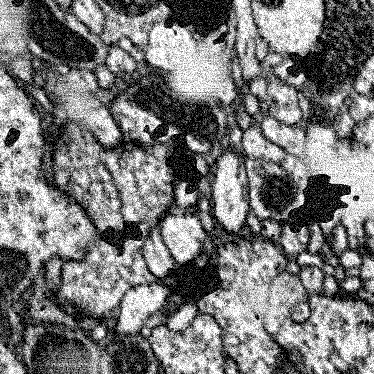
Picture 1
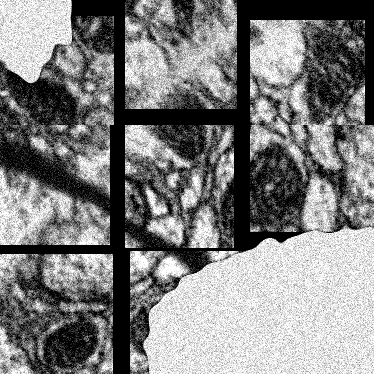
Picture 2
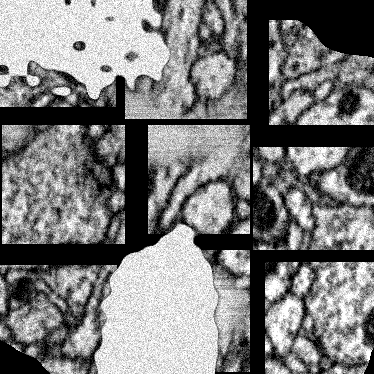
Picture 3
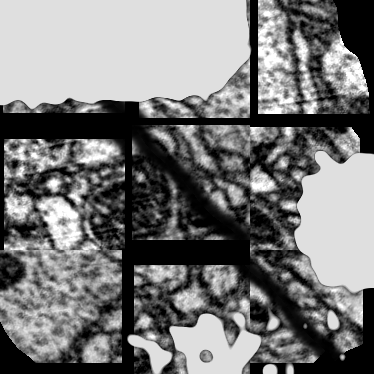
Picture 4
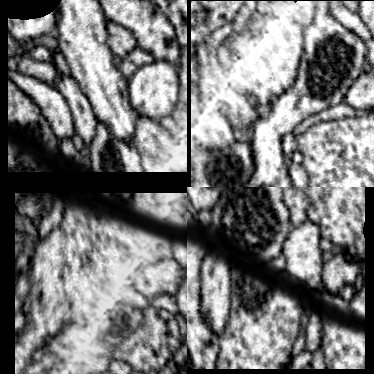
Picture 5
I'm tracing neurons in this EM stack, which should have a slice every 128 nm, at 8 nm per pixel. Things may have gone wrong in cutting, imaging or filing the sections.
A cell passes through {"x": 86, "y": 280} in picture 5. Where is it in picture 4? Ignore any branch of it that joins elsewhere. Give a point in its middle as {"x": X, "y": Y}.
{"x": 244, "y": 78}

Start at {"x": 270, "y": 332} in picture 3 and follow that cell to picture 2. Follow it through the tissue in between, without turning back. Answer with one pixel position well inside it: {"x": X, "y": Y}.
{"x": 320, "y": 208}

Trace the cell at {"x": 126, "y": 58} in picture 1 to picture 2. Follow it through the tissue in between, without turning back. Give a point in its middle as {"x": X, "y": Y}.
{"x": 99, "y": 123}

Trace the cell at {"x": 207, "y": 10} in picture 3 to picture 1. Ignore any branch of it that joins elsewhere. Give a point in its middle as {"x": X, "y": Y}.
{"x": 86, "y": 10}

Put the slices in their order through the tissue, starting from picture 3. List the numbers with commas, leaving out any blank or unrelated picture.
3, 5, 4, 2, 1

